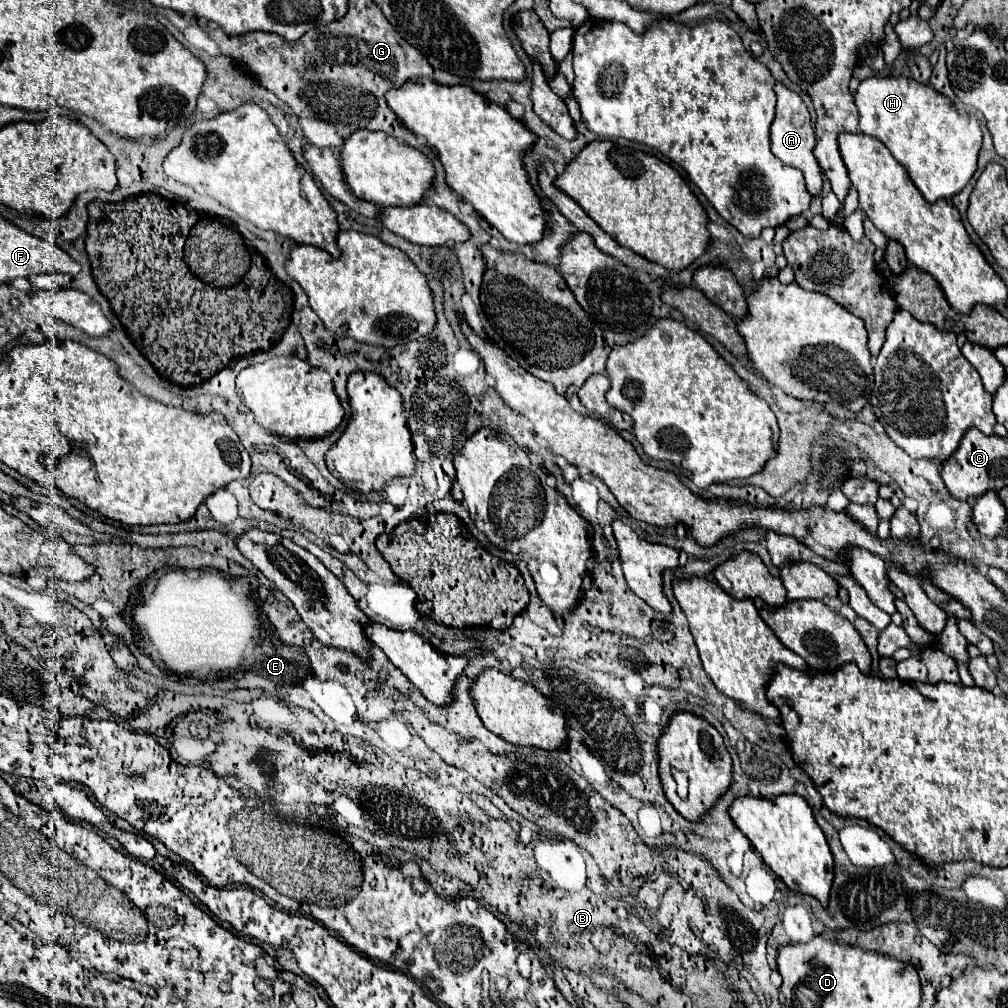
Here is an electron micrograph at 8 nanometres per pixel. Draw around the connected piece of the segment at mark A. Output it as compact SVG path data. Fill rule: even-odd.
M775 82L775 94L777 94L777 114L775 120L771 124L771 152L783 162L789 164L793 168L799 168L805 176L805 184L807 184L807 192L817 198L821 196L821 186L823 186L823 174L821 174L821 166L813 154L815 148L815 132L811 128L811 116L807 106L803 104L801 96L791 92L787 86L783 86L781 82Z

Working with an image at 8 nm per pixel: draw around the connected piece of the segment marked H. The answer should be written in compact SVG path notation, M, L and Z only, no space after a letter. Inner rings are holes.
M885 76L885 78L867 78L859 84L855 94L855 104L859 110L859 130L881 140L891 154L905 166L913 184L921 190L927 202L949 200L959 194L971 176L977 170L977 154L981 148L981 128L979 120L971 112L957 110L949 98L935 92L927 84L919 84L913 78L905 76Z

